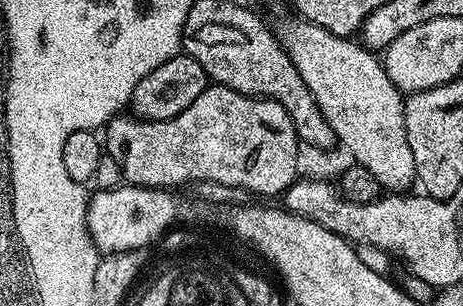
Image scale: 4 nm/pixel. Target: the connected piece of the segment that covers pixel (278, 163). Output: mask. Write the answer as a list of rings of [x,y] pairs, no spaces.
[[[209,85],[205,89],[205,93],[201,93],[201,97],[197,97],[197,101],[193,101],[193,105],[189,105],[189,109],[185,109],[181,113],[177,113],[177,117],[166,119],[165,121],[149,121],[148,119],[140,119],[138,117],[130,117],[131,119],[123,119],[124,117],[116,117],[107,124],[105,128],[105,151],[117,161],[117,165],[123,167],[123,178],[128,184],[137,187],[158,187],[160,189],[179,189],[182,183],[192,183],[198,185],[200,183],[208,183],[209,181],[217,181],[221,185],[229,185],[241,189],[245,193],[251,191],[255,195],[275,195],[282,196],[283,192],[296,182],[297,179],[297,151],[301,142],[299,135],[293,129],[293,121],[289,117],[289,113],[285,113],[283,106],[272,99],[257,99],[254,95],[242,95],[228,87],[220,87],[218,85]]]

